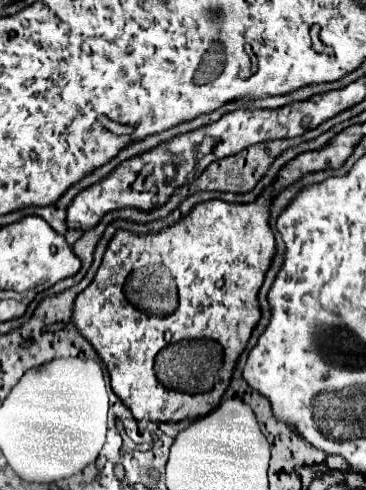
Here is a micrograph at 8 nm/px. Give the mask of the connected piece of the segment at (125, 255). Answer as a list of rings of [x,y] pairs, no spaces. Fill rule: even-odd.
[[[271,188],[251,204],[209,200],[197,204],[187,218],[157,234],[133,236],[129,232],[117,232],[111,240],[93,282],[75,300],[73,322],[97,350],[109,372],[111,388],[117,392],[121,402],[131,408],[137,420],[145,416],[159,422],[179,422],[185,418],[195,420],[217,408],[253,328],[261,320],[257,294],[275,256],[269,208]],[[147,264],[163,264],[177,280],[179,306],[169,316],[143,312],[125,298],[123,284],[127,276]],[[181,338],[209,338],[223,346],[225,358],[211,392],[185,394],[165,388],[155,378],[153,362],[157,352],[169,342],[179,342]]]

